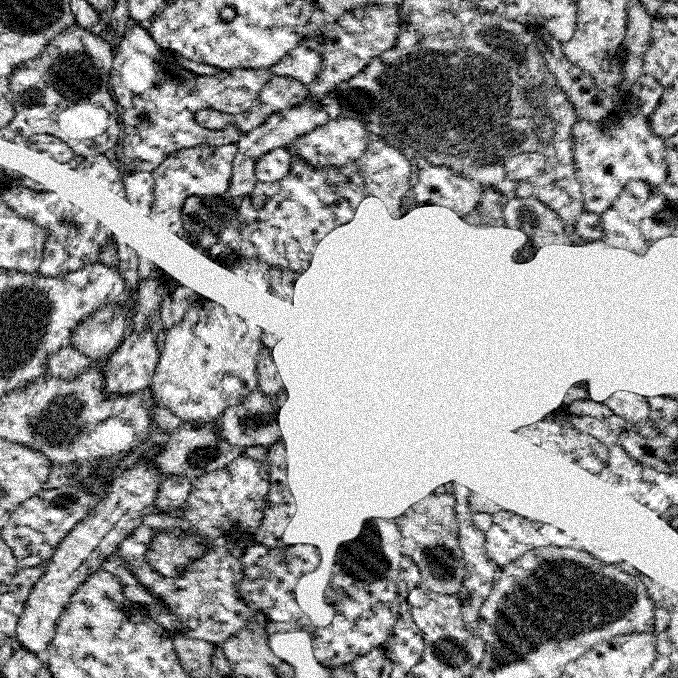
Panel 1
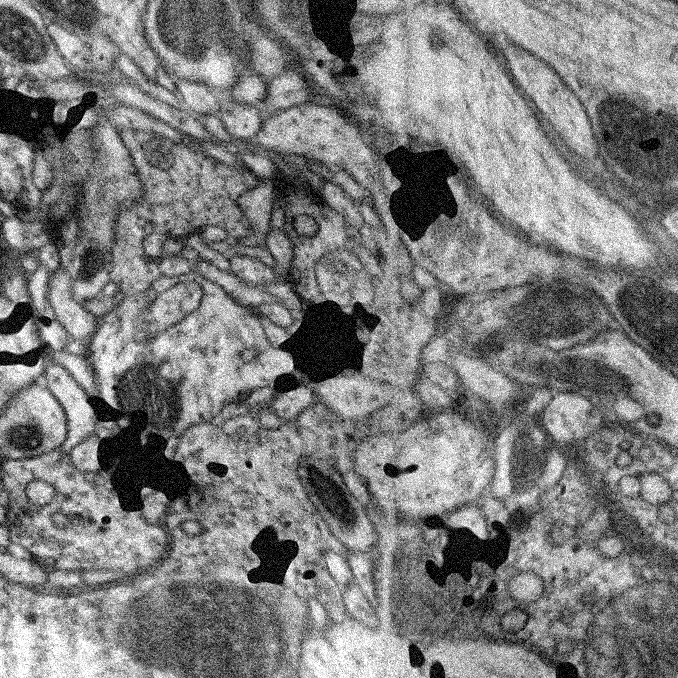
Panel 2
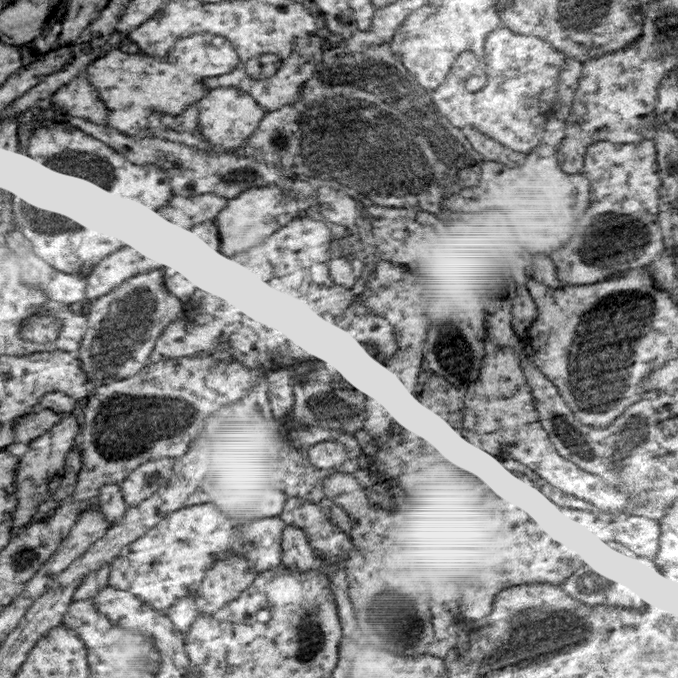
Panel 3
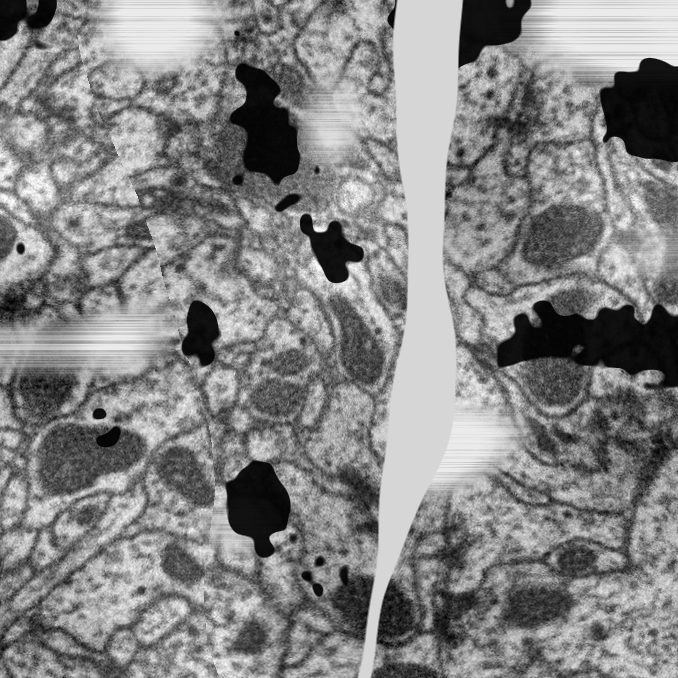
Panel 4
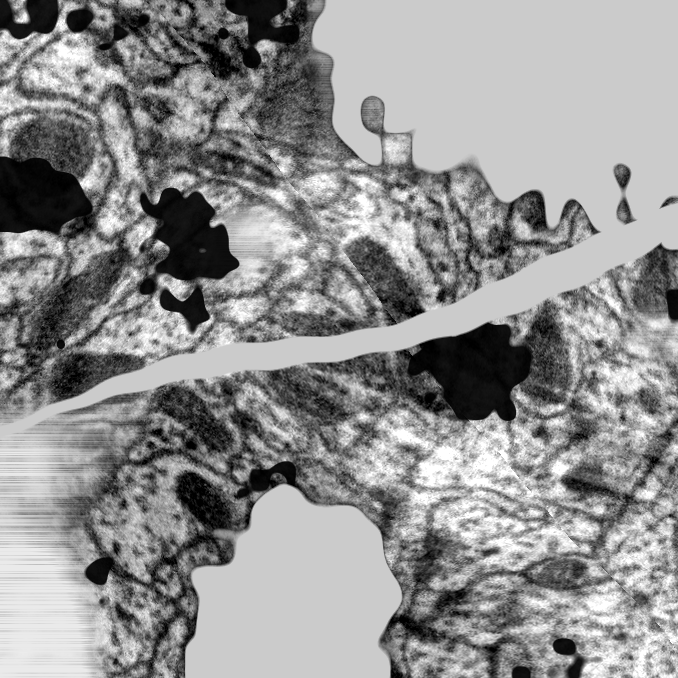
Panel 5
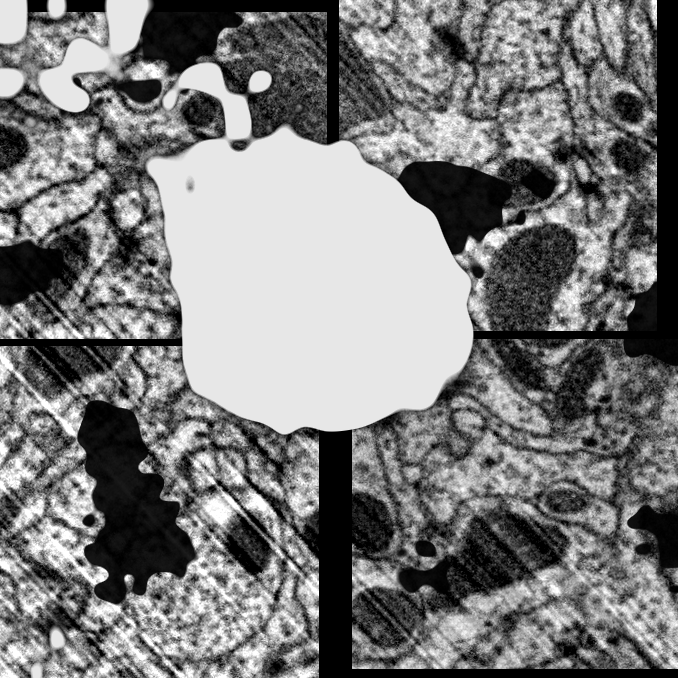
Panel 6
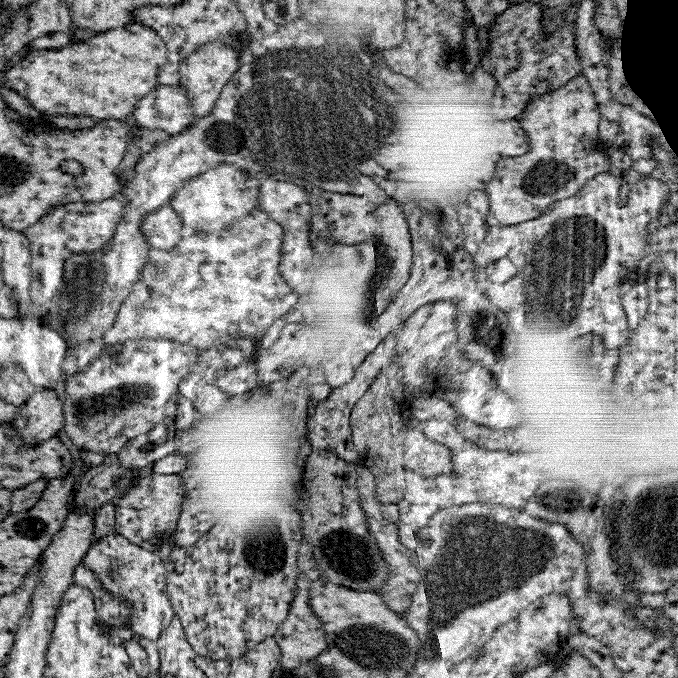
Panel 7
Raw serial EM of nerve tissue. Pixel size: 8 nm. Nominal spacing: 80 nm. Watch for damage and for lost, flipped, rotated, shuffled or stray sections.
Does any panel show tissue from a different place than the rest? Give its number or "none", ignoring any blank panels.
2

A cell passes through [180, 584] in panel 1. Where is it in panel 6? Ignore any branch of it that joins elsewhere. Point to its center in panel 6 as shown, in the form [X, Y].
[59, 551]

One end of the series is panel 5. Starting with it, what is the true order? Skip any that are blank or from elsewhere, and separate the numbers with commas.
5, 4, 3, 6, 7, 1

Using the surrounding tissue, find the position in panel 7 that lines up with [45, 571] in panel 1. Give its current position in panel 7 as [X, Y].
[30, 596]

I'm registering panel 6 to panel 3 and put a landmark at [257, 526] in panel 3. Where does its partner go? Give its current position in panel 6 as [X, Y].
[190, 458]

